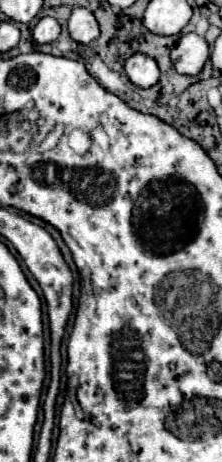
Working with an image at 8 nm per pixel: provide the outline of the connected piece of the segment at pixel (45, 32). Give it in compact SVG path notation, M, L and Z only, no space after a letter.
M43 17L33 29L33 37L39 45L53 43L59 37L59 33L61 33L61 25L53 17Z

